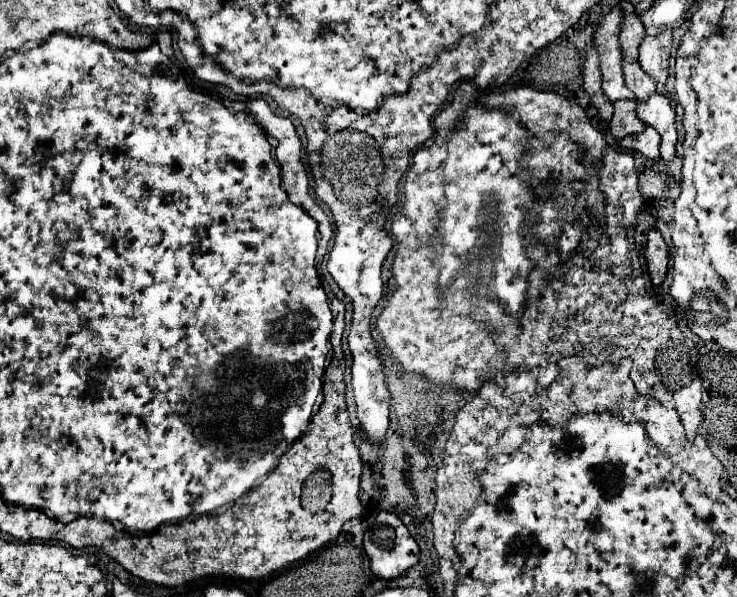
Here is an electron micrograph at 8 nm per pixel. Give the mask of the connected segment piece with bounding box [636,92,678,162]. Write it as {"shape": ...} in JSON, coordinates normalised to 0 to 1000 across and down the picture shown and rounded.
{"shape":[[[887,154],[877,171],[866,171],[863,181],[866,198],[874,208],[882,208],[893,218],[898,228],[896,238],[896,265],[901,271],[909,271],[915,265],[915,245],[917,245],[917,211],[915,211],[915,184],[909,178],[909,168],[893,154]]]}

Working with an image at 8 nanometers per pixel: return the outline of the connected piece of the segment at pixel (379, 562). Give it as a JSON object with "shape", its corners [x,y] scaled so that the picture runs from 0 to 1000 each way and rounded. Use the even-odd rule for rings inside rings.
{"shape":[[[516,858],[507,871],[507,881],[502,888],[497,888],[494,921],[502,935],[505,961],[518,972],[535,972],[535,968],[545,965],[551,955],[564,948],[564,941],[570,938],[570,918],[567,918],[564,905],[556,898],[554,884],[545,878],[545,871],[537,861],[526,861],[526,858]]]}

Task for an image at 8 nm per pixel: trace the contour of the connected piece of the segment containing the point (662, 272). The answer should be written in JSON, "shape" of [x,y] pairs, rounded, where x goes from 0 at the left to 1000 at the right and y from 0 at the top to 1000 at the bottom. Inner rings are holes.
{"shape":[[[885,382],[879,389],[877,439],[879,439],[879,456],[885,466],[885,476],[887,479],[898,476],[901,462],[904,462],[904,449],[906,449],[906,412],[890,382]]]}

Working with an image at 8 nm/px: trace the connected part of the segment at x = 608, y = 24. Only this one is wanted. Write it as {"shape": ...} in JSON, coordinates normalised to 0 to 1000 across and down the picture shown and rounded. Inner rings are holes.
{"shape":[[[830,13],[822,27],[817,27],[811,50],[806,54],[806,77],[814,94],[814,121],[817,121],[817,154],[833,171],[844,164],[860,168],[860,157],[847,144],[844,127],[844,90],[839,77],[839,50],[841,50],[844,17]]]}

